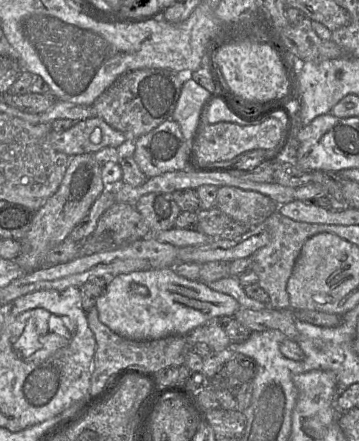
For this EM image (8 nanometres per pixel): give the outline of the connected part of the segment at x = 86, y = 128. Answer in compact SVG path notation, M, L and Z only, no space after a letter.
M92 116L77 121L65 132L51 130L52 146L68 156L96 153L104 147L128 148L126 135L111 127L102 118Z

